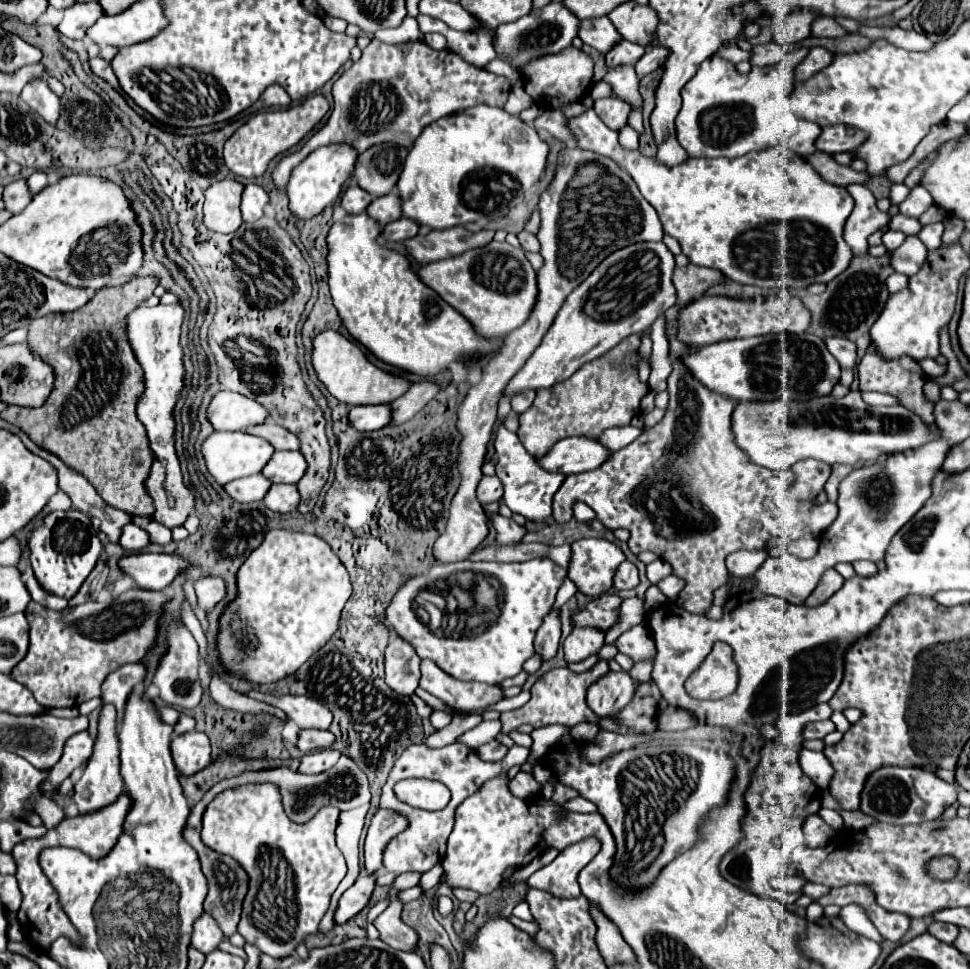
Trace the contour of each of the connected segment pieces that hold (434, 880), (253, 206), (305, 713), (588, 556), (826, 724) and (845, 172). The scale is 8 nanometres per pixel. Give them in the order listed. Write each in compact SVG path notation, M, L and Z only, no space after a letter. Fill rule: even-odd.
M438 863L434 869L430 869L428 873L424 873L422 877L420 877L420 881L418 881L418 885L422 887L422 893L428 893L434 885L438 885L438 881L440 881L440 875L442 875L442 865Z
M248 183L244 193L242 193L242 217L246 223L258 221L264 215L264 207L268 203L268 193L256 185L256 183Z
M262 691L244 693L256 701L264 701L268 705L280 707L286 711L290 721L294 721L300 729L328 729L332 723L330 709L314 697L294 697L294 695L266 695Z
M578 539L571 544L568 577L586 597L598 597L612 589L614 573L626 559L622 549L606 539Z
M816 721L816 723L808 723L802 729L802 737L804 739L824 739L828 733L834 731L834 723L828 721Z
M818 151L814 155L808 155L808 161L814 165L814 169L818 169L818 173L826 181L843 187L853 183L866 183L871 178L871 175L866 171L854 171L854 169L850 169L848 166L836 163L830 155L826 155L822 151Z

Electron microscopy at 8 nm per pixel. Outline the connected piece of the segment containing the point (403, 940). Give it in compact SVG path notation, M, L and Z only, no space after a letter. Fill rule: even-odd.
M390 889L390 907L374 921L374 927L380 933L380 939L386 945L392 945L394 949L402 949L402 951L416 951L418 945L418 933L408 927L402 919L402 903L394 897L394 889Z

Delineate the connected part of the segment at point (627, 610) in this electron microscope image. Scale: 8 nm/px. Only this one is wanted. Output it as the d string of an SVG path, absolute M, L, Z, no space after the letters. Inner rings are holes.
M630 597L624 599L622 607L620 607L620 623L614 625L608 633L606 633L606 645L612 645L626 629L630 629L630 625L638 625L644 621L644 599L642 597Z

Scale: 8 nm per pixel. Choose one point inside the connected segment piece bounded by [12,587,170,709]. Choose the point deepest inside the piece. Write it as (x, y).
(72, 652)

